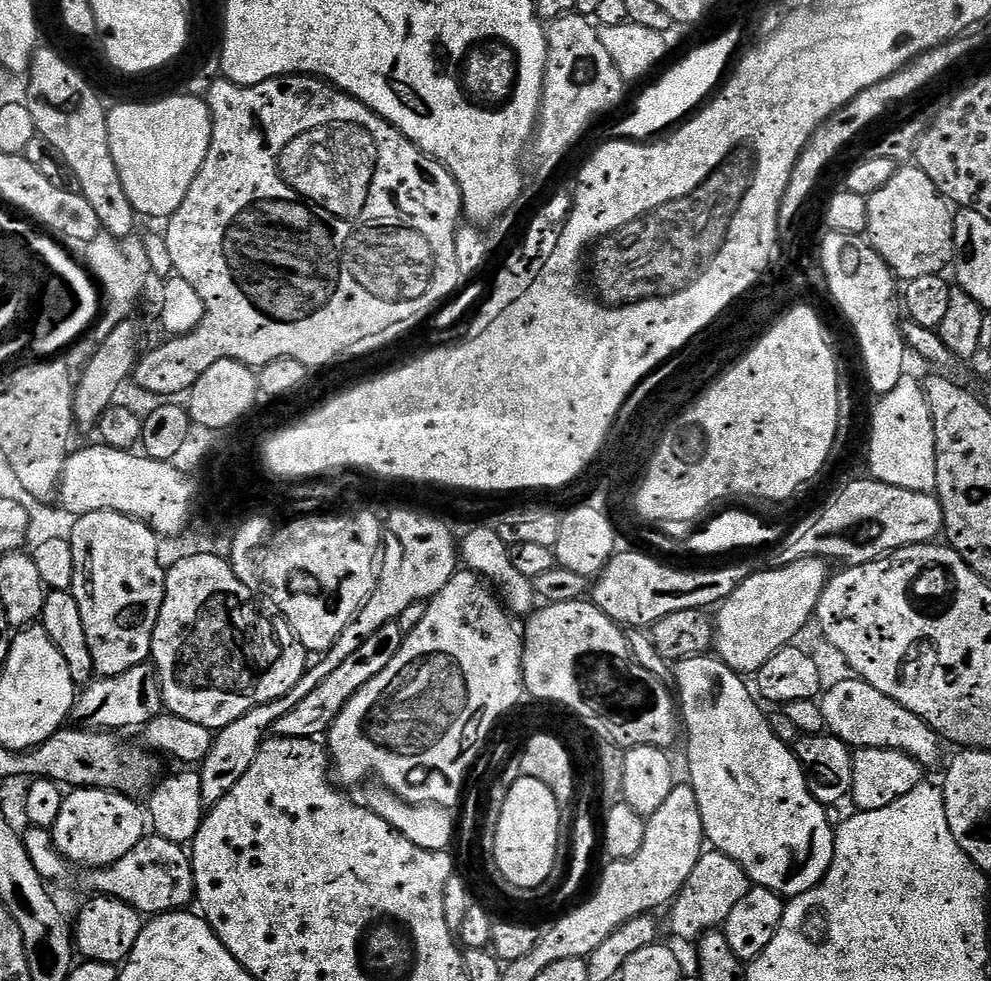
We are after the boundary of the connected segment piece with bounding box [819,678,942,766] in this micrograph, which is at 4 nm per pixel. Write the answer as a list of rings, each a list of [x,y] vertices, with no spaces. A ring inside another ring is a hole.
[[[851,679],[838,681],[829,692],[827,689],[823,693],[819,701],[828,723],[827,731],[847,742],[853,749],[899,748],[916,757],[921,765],[928,766],[940,752],[940,733],[934,731],[918,714],[906,710],[897,700],[882,694],[882,690],[874,690],[874,686],[862,679]]]

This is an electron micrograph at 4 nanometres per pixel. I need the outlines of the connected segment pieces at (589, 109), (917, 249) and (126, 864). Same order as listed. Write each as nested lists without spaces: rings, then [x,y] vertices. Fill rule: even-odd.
[[[579,11],[560,16],[547,25],[548,33],[548,65],[544,75],[544,93],[540,99],[540,119],[534,133],[534,152],[545,156],[548,160],[560,160],[576,142],[583,138],[584,131],[599,118],[603,112],[616,108],[624,100],[626,81],[618,66],[614,66],[614,58],[602,46],[600,28],[591,19],[580,16]]]
[[[915,166],[897,167],[894,178],[868,197],[868,230],[867,239],[872,241],[874,250],[892,268],[893,273],[901,281],[907,282],[914,278],[941,275],[944,267],[953,263],[956,250],[956,218],[949,201],[936,189],[934,182]]]
[[[155,834],[145,836],[142,842],[138,842],[138,846],[134,846],[134,850],[130,850],[130,854],[122,854],[122,858],[118,858],[118,862],[107,864],[101,868],[87,869],[83,874],[85,875],[84,884],[89,888],[89,893],[125,900],[141,914],[179,912],[187,909],[191,905],[188,903],[191,900],[193,903],[194,897],[197,895],[196,872],[192,868],[189,849],[183,844],[175,844]]]

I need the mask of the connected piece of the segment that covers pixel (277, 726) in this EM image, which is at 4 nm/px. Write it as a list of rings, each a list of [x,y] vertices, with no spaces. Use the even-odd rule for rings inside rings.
[[[396,622],[379,628],[369,640],[358,646],[358,650],[354,650],[350,658],[346,658],[346,662],[342,662],[342,666],[338,666],[338,670],[334,670],[334,674],[330,674],[330,678],[326,678],[313,692],[306,694],[306,698],[302,698],[302,702],[298,702],[298,706],[294,706],[290,714],[282,714],[282,718],[274,722],[272,732],[282,738],[311,740],[323,737],[338,714],[342,714],[350,698],[354,698],[354,694],[358,694],[358,690],[362,690],[362,686],[370,682],[370,678],[378,678],[378,674],[382,674],[382,670],[386,670],[386,666],[390,666],[390,662],[398,658],[398,650],[402,650],[405,635],[405,629]]]

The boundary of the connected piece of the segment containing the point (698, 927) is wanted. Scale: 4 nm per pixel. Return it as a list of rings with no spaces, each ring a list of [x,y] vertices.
[[[705,851],[698,866],[694,866],[694,874],[690,874],[680,895],[671,905],[673,934],[696,942],[704,933],[727,925],[730,912],[734,906],[738,906],[738,902],[742,902],[742,898],[746,898],[749,887],[748,871],[739,861],[727,856],[725,852]]]

